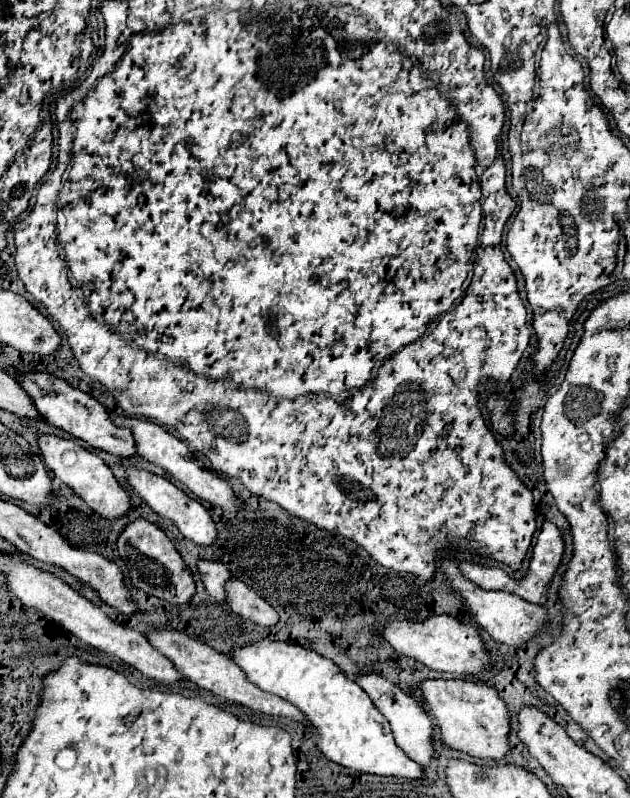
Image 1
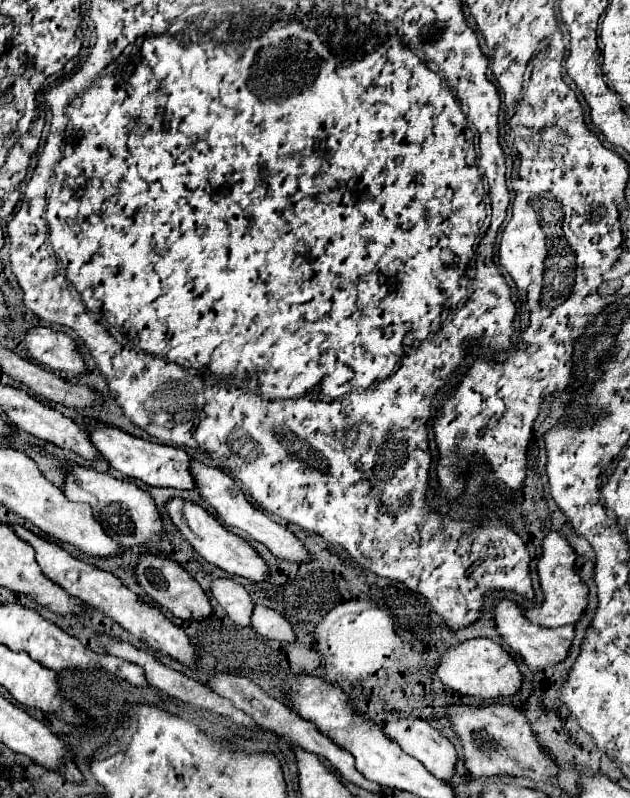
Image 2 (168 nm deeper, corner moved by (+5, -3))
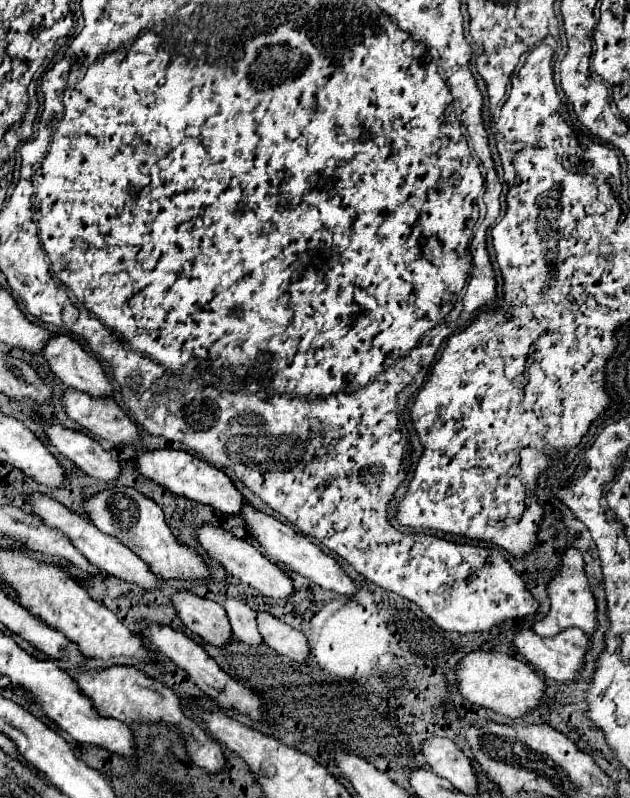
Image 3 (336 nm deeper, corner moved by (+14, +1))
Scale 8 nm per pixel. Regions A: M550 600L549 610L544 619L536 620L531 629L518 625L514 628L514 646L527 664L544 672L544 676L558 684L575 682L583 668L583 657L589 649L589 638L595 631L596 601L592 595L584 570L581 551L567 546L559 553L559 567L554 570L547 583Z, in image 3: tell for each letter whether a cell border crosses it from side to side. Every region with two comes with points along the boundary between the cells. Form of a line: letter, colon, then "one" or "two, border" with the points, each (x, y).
A: two, border (531, 629), (541, 636), (552, 636), (566, 626), (573, 625), (577, 626), (587, 636)

